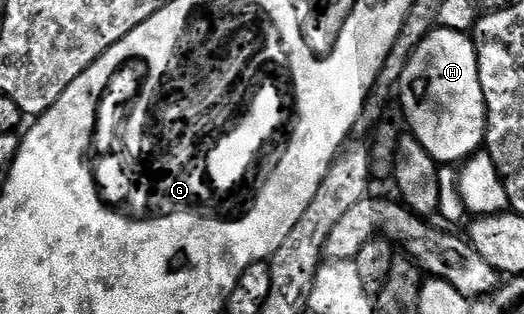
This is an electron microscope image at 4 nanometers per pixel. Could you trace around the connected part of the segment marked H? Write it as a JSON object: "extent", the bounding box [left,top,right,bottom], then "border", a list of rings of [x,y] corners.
{"extent":[397,28,487,164],"border":[[[436,28],[417,44],[397,87],[401,107],[410,133],[440,164],[459,164],[484,145],[487,137],[487,109],[481,92],[481,76],[477,76],[477,52],[474,41],[461,32]]]}

